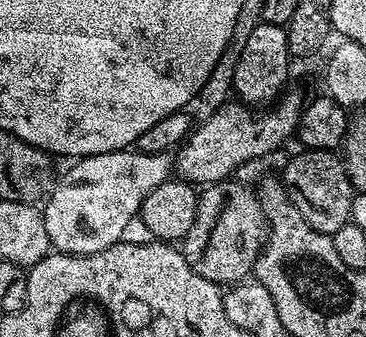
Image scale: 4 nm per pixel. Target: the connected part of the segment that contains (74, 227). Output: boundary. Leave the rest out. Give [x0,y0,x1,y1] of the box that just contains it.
[43,149,174,256]

